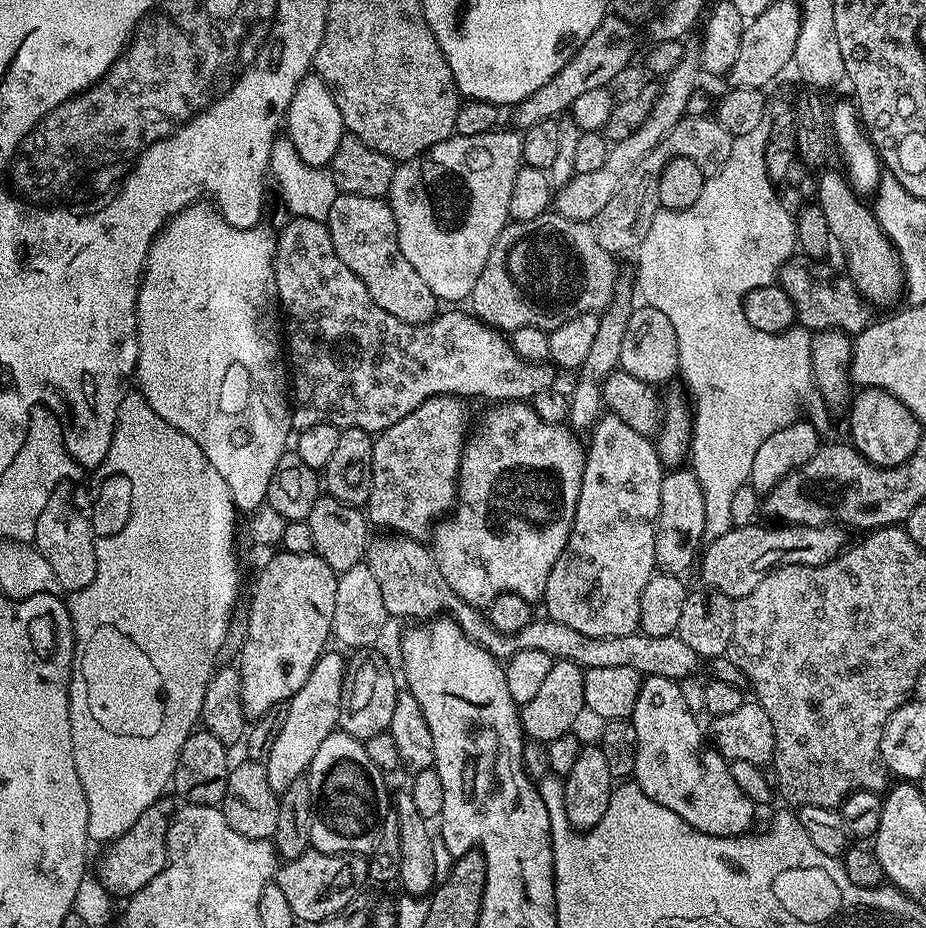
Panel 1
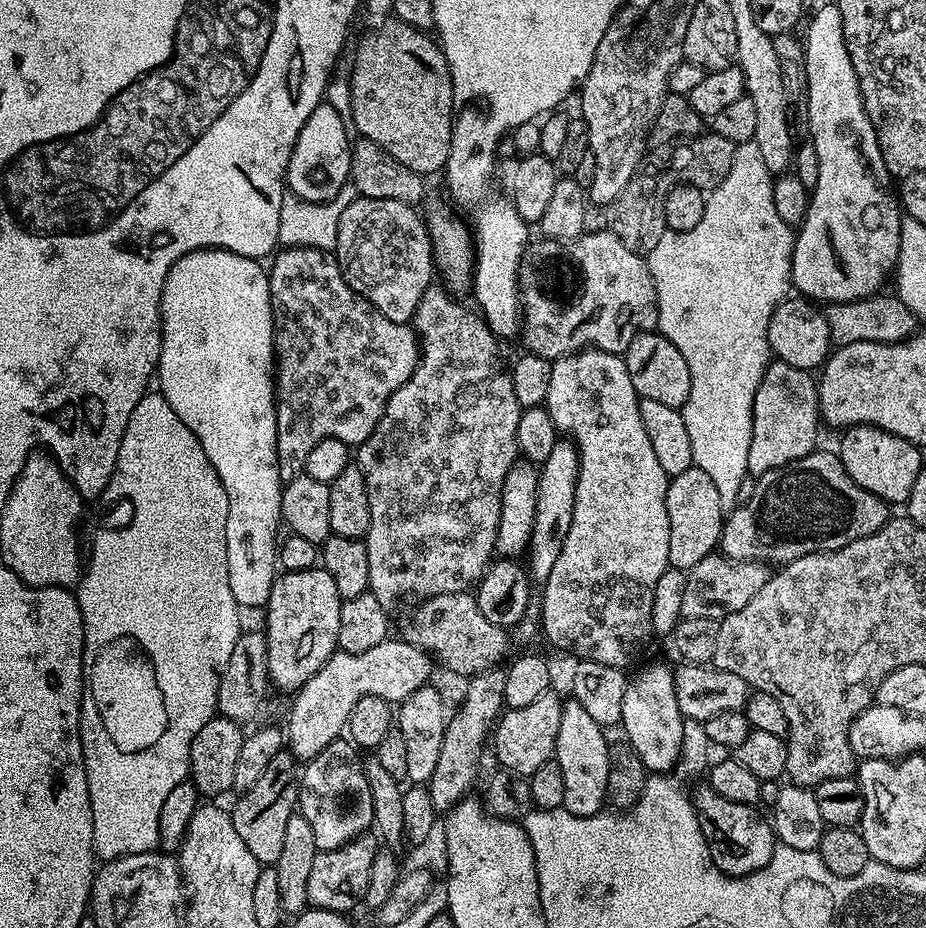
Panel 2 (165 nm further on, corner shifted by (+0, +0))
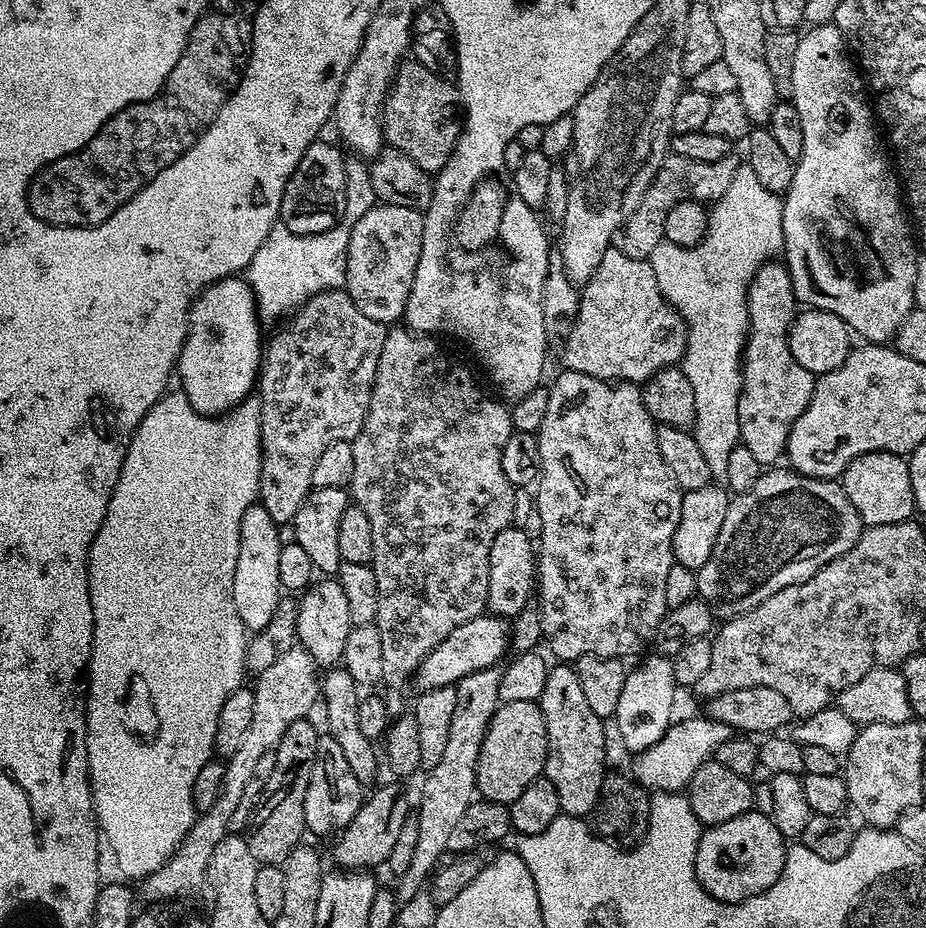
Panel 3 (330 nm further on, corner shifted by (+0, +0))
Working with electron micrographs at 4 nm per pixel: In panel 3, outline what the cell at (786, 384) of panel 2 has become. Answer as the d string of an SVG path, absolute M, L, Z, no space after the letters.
M783 262L763 264L756 271L748 284L748 343L744 346L744 377L742 390L738 398L738 426L740 427L740 444L754 454L762 466L772 466L776 460L788 451L788 439L794 422L806 410L810 398L814 394L816 377L811 372L802 370L798 362L794 362L794 354L790 354L790 326L798 311L798 301L794 294L792 279L788 266Z

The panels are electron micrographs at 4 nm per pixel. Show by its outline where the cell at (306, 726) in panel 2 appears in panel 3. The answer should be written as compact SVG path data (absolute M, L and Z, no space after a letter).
M481 614L470 618L470 622L462 622L458 630L453 630L442 642L438 642L438 646L434 646L434 650L430 650L430 654L416 671L415 691L421 693L439 688L450 688L462 678L466 678L466 674L495 668L505 659L504 651L509 651L509 648L510 624L505 617Z

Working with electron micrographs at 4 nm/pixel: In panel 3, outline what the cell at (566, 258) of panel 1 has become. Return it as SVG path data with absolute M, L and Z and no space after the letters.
M611 247L606 250L596 272L580 292L580 309L576 320L562 341L563 367L570 372L590 374L599 380L640 386L658 374L658 370L679 365L683 361L687 341L688 329L684 326L684 319L676 313L662 290L658 290L658 278L654 278L651 263L648 260L631 260L622 254L622 250Z

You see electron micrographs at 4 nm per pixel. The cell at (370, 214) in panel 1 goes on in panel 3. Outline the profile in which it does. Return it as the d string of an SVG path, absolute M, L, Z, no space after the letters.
M383 202L375 205L369 212L364 212L360 217L355 217L355 226L352 232L349 232L350 242L348 243L348 257L346 258L346 278L344 279L344 288L348 293L348 297L354 302L354 306L358 306L358 310L362 310L362 314L366 314L366 318L370 318L374 322L385 326L392 326L403 317L406 310L406 302L410 298L410 290L414 282L414 274L418 270L418 258L422 254L422 230L424 229L424 213L418 208L407 208L406 206L394 206L393 204L385 204Z

